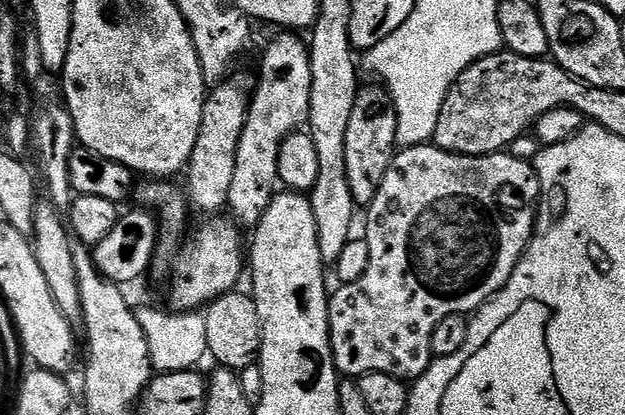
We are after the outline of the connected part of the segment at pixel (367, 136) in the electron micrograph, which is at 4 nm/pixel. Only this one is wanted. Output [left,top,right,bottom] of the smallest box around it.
[347,83,397,206]

